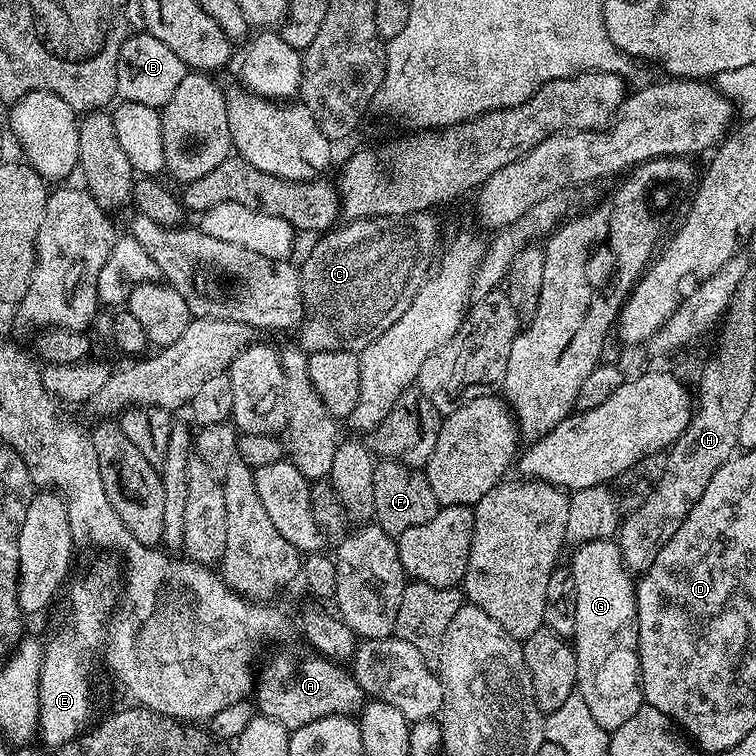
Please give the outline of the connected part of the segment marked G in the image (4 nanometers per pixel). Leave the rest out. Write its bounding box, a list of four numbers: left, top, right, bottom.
[570,539,644,734]

